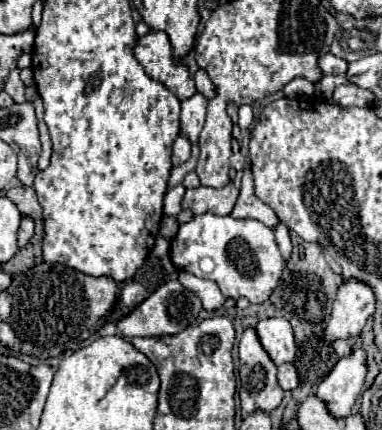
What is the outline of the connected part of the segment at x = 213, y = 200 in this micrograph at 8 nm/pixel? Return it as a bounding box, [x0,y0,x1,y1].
[183,182,239,214]

